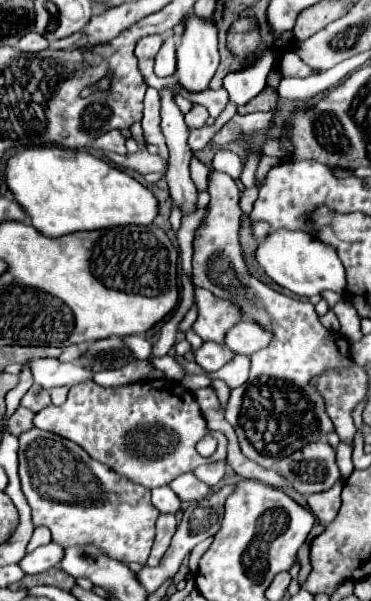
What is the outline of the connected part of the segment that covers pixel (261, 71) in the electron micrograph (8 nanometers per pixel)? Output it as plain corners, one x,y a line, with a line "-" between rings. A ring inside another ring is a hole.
267,51
253,65
249,65
237,73
229,73
223,79
223,87
229,91
229,101
235,105
245,105
255,95
259,95
261,89
267,85
269,71
275,65
279,65
279,59
281,59
281,55
277,51
275,53

